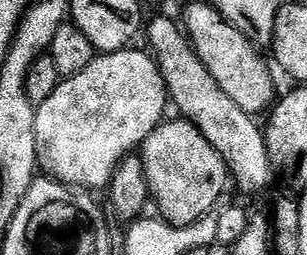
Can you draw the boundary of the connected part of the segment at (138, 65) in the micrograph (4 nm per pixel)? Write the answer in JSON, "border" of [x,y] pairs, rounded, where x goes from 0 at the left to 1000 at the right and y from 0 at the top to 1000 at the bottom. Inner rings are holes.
{"border":[[[436,184],[388,192],[375,208],[329,208],[241,302],[208,306],[153,392],[117,416],[114,576],[121,639],[163,698],[241,733],[352,729],[368,659],[417,592],[433,592],[492,529],[505,494],[541,455],[544,369],[521,263],[482,204],[456,208]]]}

